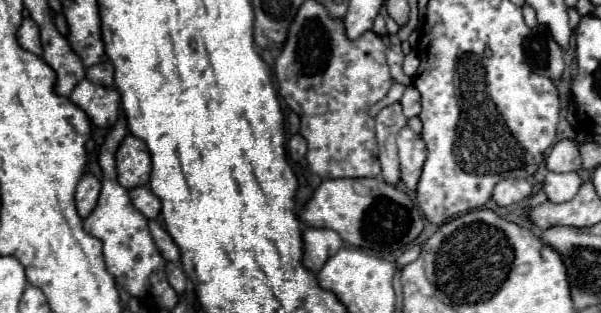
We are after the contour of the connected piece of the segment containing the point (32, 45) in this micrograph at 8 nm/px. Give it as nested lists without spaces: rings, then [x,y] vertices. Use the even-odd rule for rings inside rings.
[[[25,18],[19,32],[17,32],[17,38],[19,38],[19,44],[21,48],[25,48],[27,52],[35,54],[35,56],[41,56],[43,54],[43,48],[41,48],[41,38],[39,38],[39,26],[31,20],[31,18]]]

